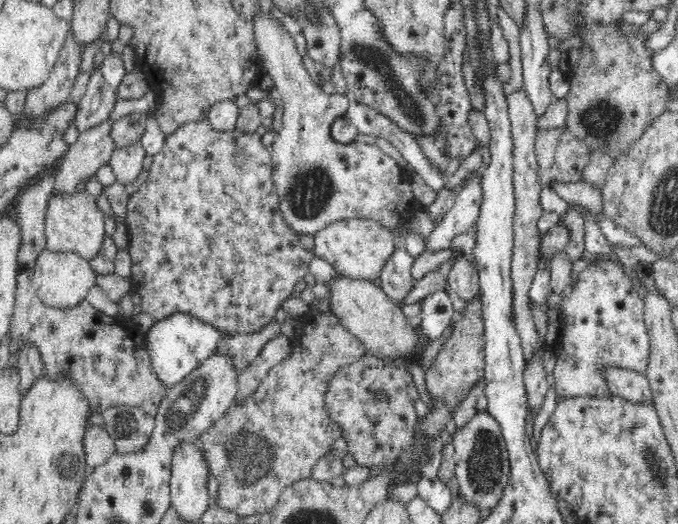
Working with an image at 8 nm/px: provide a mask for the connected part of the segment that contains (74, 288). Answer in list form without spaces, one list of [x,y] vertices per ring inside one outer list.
[[[42,250],[35,260],[33,286],[38,298],[48,306],[70,308],[85,299],[88,291],[96,286],[96,275],[91,264],[74,252]]]

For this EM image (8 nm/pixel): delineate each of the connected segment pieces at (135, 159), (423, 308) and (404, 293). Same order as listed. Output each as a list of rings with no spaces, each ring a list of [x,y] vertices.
[[[141,143],[115,147],[109,158],[109,165],[113,168],[117,181],[123,185],[134,182],[142,170],[142,160],[146,155]]]
[[[439,291],[421,300],[418,323],[428,342],[440,338],[453,318],[454,309],[448,296],[446,291]]]
[[[399,244],[393,256],[386,262],[380,274],[381,290],[395,302],[401,305],[401,301],[409,296],[413,290],[415,280],[413,279],[413,264],[415,258]]]

